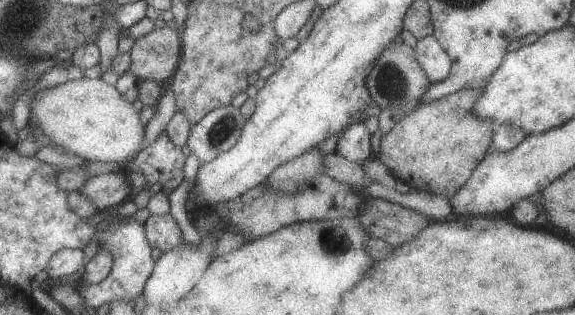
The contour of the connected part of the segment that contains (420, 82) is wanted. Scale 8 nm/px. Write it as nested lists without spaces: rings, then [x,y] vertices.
[[[398,40],[383,51],[381,59],[377,61],[375,69],[371,72],[368,84],[374,101],[382,109],[395,108],[406,116],[417,111],[424,104],[425,93],[429,93],[433,81],[427,75],[427,71],[423,69],[417,49]]]

